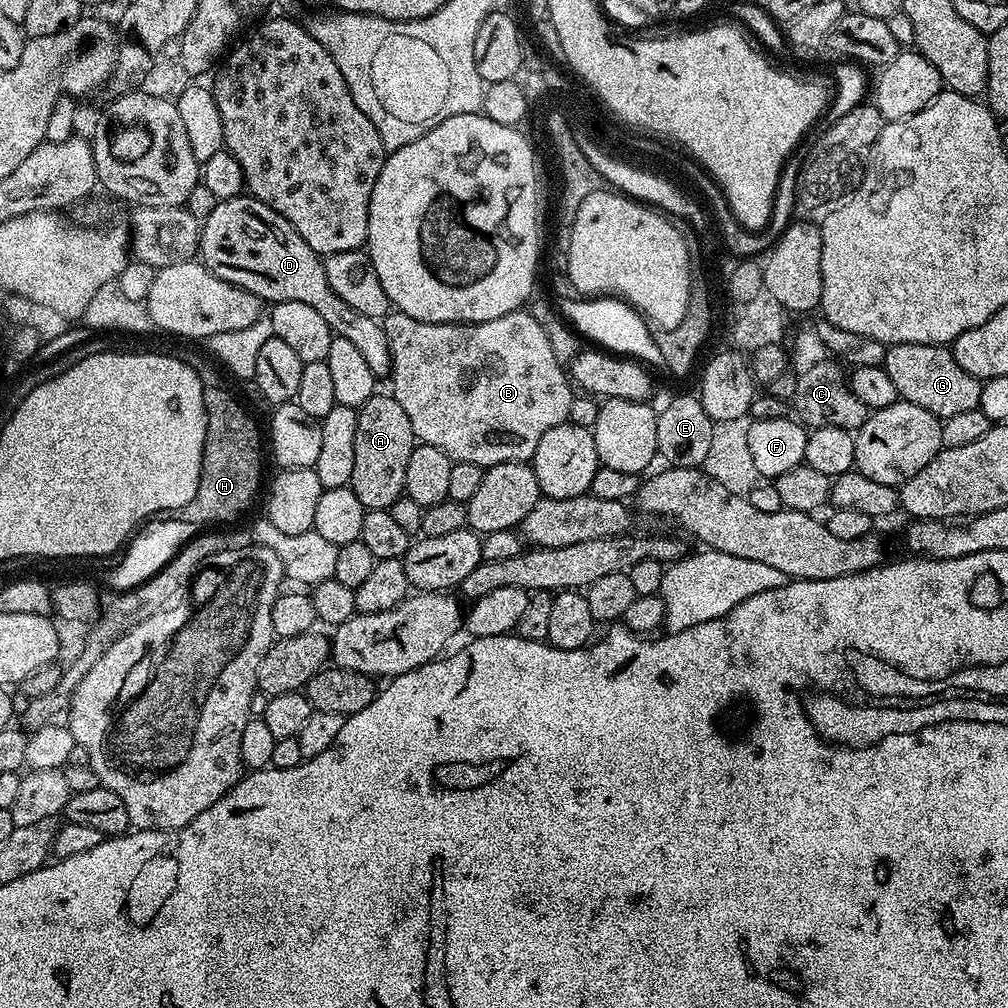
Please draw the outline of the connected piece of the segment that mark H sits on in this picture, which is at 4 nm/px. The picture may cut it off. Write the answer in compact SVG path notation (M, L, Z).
M239 403L238 410L206 410L204 467L198 490L174 516L184 524L228 524L252 504L260 488L260 432L249 409Z

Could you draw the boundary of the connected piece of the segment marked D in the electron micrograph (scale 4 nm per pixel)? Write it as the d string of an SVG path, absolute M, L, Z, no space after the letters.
M247 194L218 200L214 210L202 220L198 256L215 276L242 286L242 290L250 290L250 294L258 294L262 301L303 302L318 310L320 317L330 325L333 336L346 338L346 342L358 349L370 374L377 378L391 377L392 355L383 323L358 314L358 310L346 306L346 302L330 290L323 259L302 242L298 230L294 230L282 214L270 210L261 200Z

